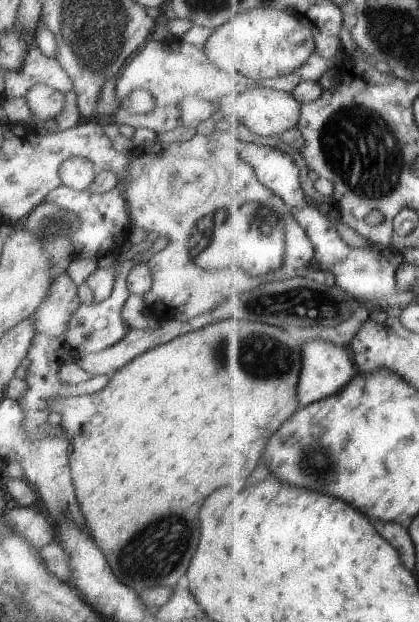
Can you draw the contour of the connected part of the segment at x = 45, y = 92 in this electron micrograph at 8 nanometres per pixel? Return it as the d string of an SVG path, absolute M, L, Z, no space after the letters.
M34 84L24 92L30 113L35 116L35 126L25 126L27 130L36 130L43 122L55 119L55 116L63 110L64 93L47 85Z

